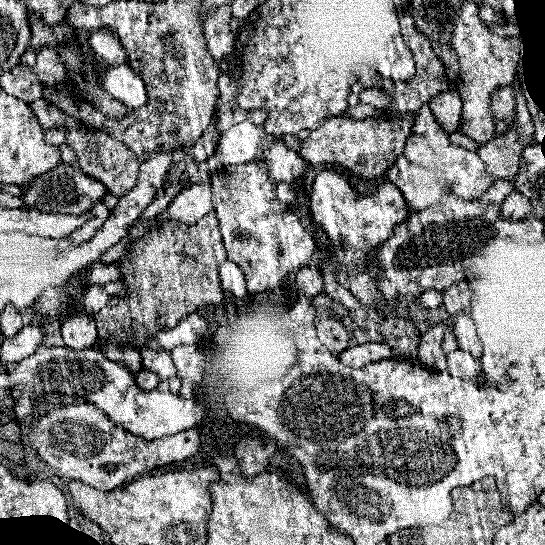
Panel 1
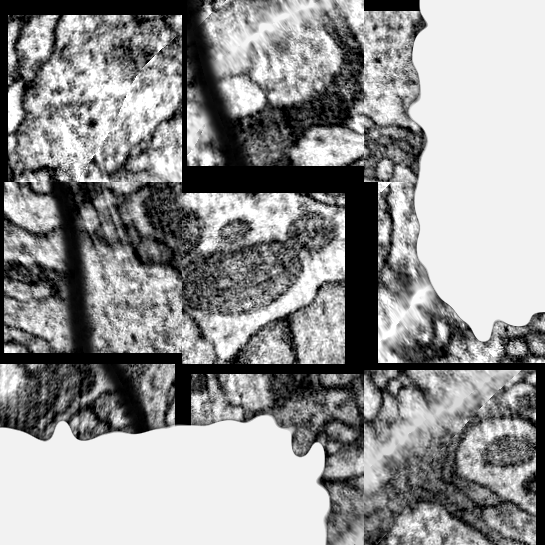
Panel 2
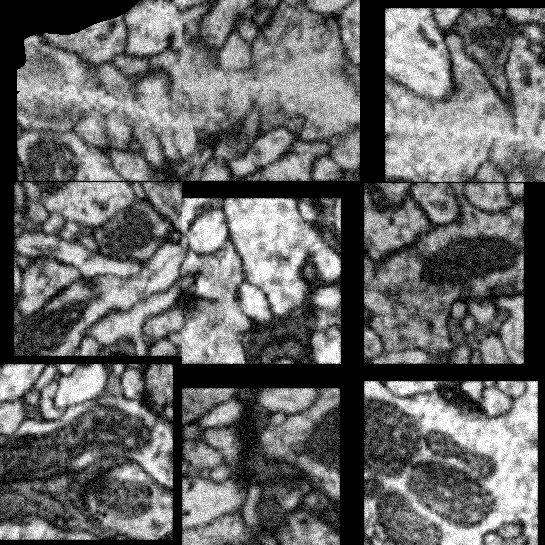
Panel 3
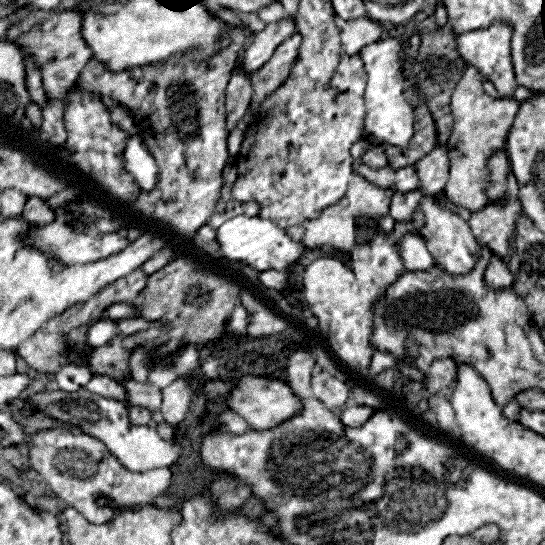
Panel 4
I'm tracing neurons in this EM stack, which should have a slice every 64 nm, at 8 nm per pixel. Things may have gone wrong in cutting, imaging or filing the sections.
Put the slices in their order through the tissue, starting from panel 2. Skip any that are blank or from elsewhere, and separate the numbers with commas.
2, 4, 1, 3

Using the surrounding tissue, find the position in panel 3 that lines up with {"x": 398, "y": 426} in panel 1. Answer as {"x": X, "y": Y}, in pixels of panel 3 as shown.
{"x": 440, "y": 463}

